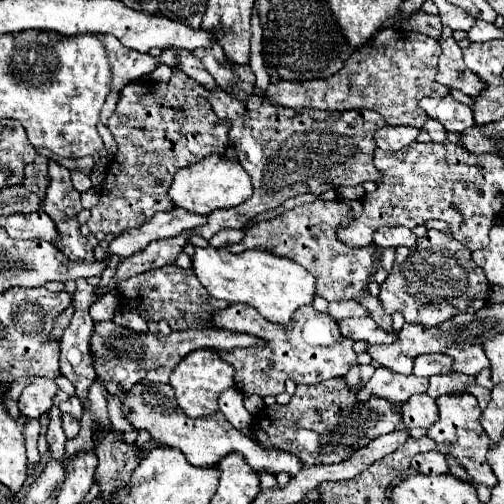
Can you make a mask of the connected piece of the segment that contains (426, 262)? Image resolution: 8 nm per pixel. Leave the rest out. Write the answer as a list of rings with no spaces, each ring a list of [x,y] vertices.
[[[428,229],[416,247],[398,247],[392,273],[380,287],[380,301],[388,313],[402,311],[408,323],[434,327],[456,313],[474,313],[488,301],[490,283],[474,265],[470,251],[454,237]]]

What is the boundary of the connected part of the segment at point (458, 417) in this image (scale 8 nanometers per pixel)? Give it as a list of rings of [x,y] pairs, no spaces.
[[[464,393],[464,395],[438,397],[436,403],[440,409],[440,419],[428,429],[428,437],[434,437],[440,453],[454,457],[464,467],[464,471],[468,473],[474,485],[486,485],[492,489],[496,485],[496,475],[492,473],[486,461],[486,455],[492,449],[492,443],[490,443],[490,437],[482,431],[482,425],[480,425],[482,411],[478,407],[478,401],[474,399],[474,395]]]

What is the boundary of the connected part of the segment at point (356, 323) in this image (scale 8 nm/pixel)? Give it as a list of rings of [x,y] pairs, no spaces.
[[[372,317],[366,319],[342,319],[338,321],[342,335],[352,337],[352,339],[362,339],[368,343],[392,343],[394,341],[394,333],[386,333],[382,331]]]

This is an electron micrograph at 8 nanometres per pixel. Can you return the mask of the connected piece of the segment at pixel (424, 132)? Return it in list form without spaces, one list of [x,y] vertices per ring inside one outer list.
[[[428,119],[426,125],[420,129],[420,135],[418,135],[418,141],[432,141],[432,143],[444,143],[448,139],[448,133],[446,129],[442,127],[442,123],[434,121],[434,119]]]

